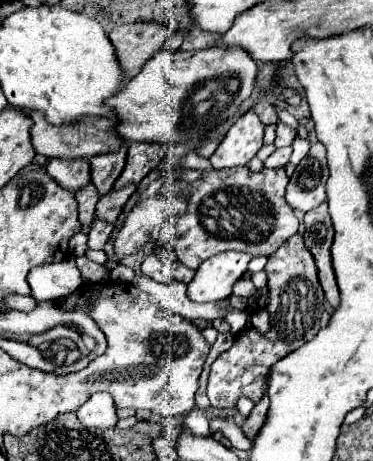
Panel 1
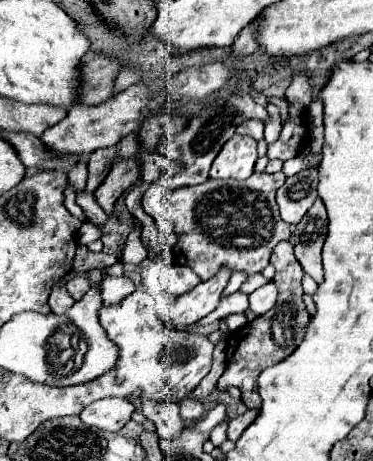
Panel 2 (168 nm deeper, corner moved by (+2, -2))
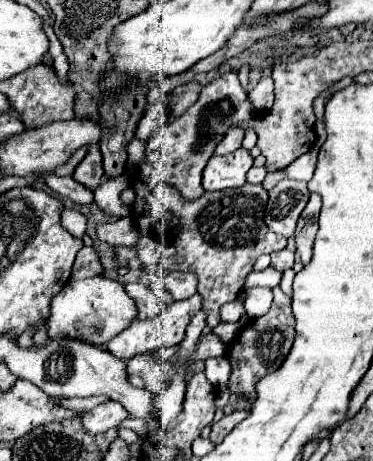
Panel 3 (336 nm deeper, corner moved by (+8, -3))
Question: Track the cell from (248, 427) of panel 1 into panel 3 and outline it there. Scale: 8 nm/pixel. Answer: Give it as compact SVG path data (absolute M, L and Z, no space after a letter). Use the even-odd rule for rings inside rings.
M234 411L232 415L226 415L226 417L222 417L218 423L214 423L212 425L212 431L210 431L210 441L214 443L214 445L218 445L218 443L222 443L222 439L230 433L230 429L232 427L236 427L244 417L248 415L248 411Z

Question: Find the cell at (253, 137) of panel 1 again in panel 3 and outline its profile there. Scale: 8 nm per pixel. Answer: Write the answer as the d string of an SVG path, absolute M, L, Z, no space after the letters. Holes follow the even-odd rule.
M236 149L224 157L212 157L202 173L202 187L206 191L222 191L242 187L246 173L252 167L252 155L246 149Z

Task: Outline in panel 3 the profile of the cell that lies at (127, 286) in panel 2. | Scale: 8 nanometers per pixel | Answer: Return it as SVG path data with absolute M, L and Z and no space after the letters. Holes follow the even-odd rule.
M90 277L82 281L70 279L68 285L52 299L50 305L50 317L48 317L48 335L50 337L70 337L78 339L96 347L104 347L112 341L118 333L128 329L138 317L136 301L130 299L124 291L124 285L108 279L108 277Z

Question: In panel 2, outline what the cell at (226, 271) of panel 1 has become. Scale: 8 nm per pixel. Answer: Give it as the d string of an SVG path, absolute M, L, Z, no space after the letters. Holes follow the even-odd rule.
M224 266L210 280L204 280L190 292L178 296L174 306L174 318L168 318L166 324L170 328L184 330L190 324L198 322L200 318L204 318L206 314L210 314L212 310L216 310L230 276L232 276L232 270Z

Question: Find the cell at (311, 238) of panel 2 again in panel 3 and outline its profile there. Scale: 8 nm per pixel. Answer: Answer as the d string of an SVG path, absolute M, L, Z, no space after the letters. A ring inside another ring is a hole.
M312 193L308 205L304 207L300 219L298 219L298 227L296 227L296 247L300 253L302 263L306 265L312 257L312 243L314 243L314 235L318 229L318 213L320 213L320 195Z

